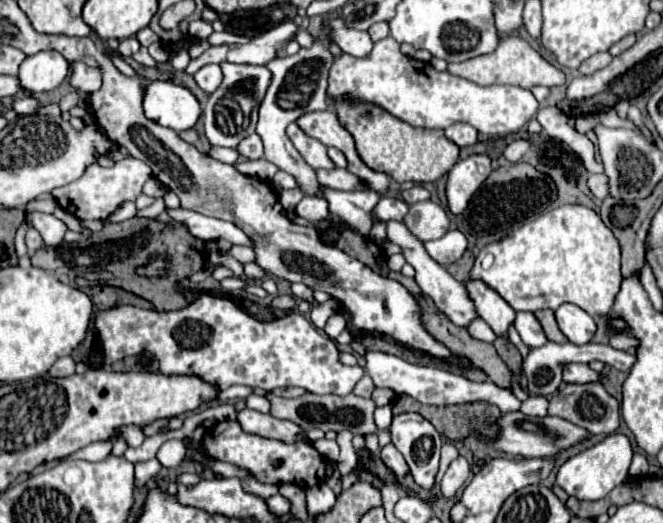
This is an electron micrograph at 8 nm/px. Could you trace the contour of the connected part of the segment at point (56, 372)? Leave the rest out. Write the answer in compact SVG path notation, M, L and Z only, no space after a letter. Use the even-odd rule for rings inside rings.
M64 356L54 362L54 366L50 368L50 376L52 378L68 378L74 374L74 366L76 366L74 360L70 356Z

